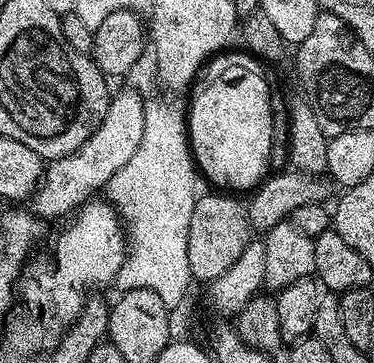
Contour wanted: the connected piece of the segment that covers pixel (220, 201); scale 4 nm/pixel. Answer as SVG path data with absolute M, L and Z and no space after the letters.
M212 191L216 193L206 192L196 198L194 203L194 211L190 220L189 239L187 240L187 258L189 260L189 269L193 278L198 282L210 283L214 279L218 279L218 275L230 271L230 267L234 267L234 263L238 263L238 259L242 255L242 251L246 251L250 240L250 226L248 224L248 211L245 202L239 201L239 196L229 195L224 191Z

